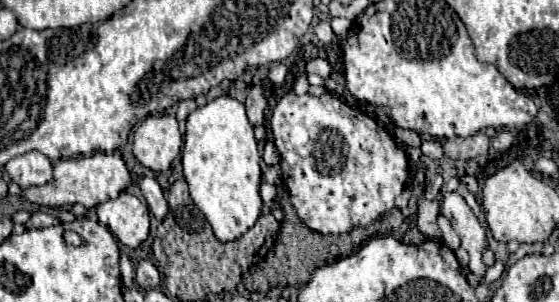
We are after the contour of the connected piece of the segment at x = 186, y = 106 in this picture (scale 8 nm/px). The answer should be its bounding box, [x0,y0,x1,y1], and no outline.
[176,99,198,131]

